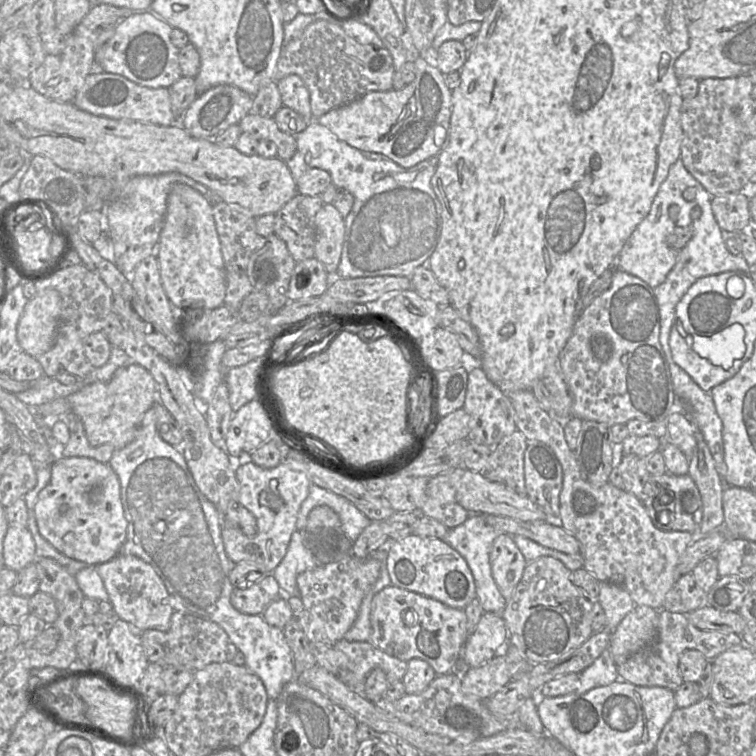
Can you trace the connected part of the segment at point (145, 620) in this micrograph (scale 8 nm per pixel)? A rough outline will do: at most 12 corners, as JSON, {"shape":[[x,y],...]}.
{"shape":[[142,559],[96,565],[114,612],[138,631],[169,629],[166,586]]}

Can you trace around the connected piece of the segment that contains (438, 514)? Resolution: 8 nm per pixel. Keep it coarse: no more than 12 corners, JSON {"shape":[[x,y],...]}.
{"shape":[[449,474],[429,479],[421,513],[447,528],[471,515],[457,502]]}

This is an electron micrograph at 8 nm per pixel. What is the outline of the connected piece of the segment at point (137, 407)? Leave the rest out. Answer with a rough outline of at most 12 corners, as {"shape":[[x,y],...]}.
{"shape":[[133,363],[66,399],[91,446],[138,436],[156,382]]}

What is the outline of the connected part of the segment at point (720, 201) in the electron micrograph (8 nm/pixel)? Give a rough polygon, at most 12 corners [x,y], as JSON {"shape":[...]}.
{"shape":[[741,192],[713,196],[711,207],[725,233],[750,222],[750,200]]}

